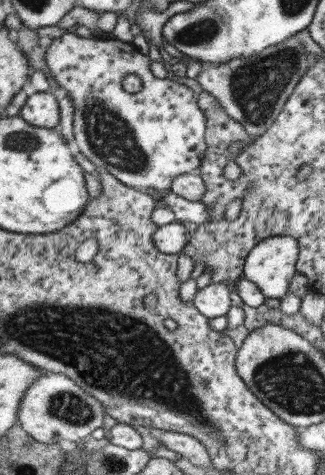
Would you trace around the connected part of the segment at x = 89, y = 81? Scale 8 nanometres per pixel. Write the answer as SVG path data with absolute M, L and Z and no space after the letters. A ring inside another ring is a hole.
M69 32L52 39L45 55L51 71L50 80L63 87L73 101L74 150L84 154L98 170L109 172L125 186L154 195L170 189L173 178L177 178L179 174L196 173L207 150L207 119L197 105L195 92L189 86L174 81L172 77L161 79L153 76L149 69L151 60L147 55L131 43L111 35L85 38ZM129 74L141 78L142 88L137 93L127 93L123 89L123 78Z

